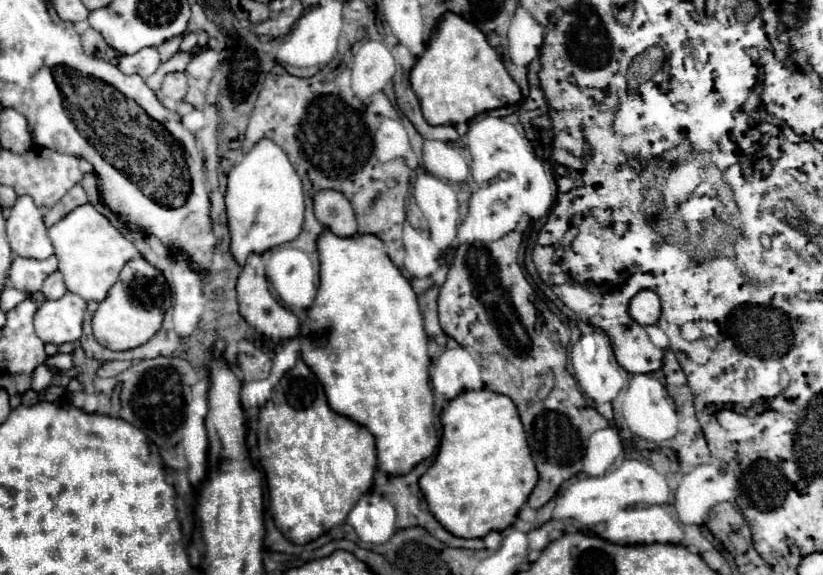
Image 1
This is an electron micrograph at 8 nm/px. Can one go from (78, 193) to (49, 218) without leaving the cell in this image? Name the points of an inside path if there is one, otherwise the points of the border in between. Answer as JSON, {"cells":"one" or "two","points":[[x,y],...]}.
{"cells":"one","points":[[67,208]]}

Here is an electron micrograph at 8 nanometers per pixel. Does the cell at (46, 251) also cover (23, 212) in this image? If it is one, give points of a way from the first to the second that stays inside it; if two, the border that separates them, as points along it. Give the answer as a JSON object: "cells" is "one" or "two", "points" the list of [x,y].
{"cells":"one","points":[[39,229]]}

